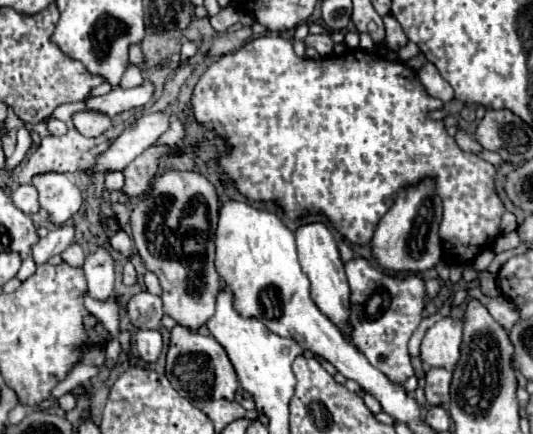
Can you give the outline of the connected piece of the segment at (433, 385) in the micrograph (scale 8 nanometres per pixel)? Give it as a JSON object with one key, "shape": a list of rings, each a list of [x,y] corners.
{"shape":[[[431,367],[425,375],[425,397],[431,405],[445,405],[449,403],[449,385],[451,385],[451,373],[447,369],[435,369]]]}

